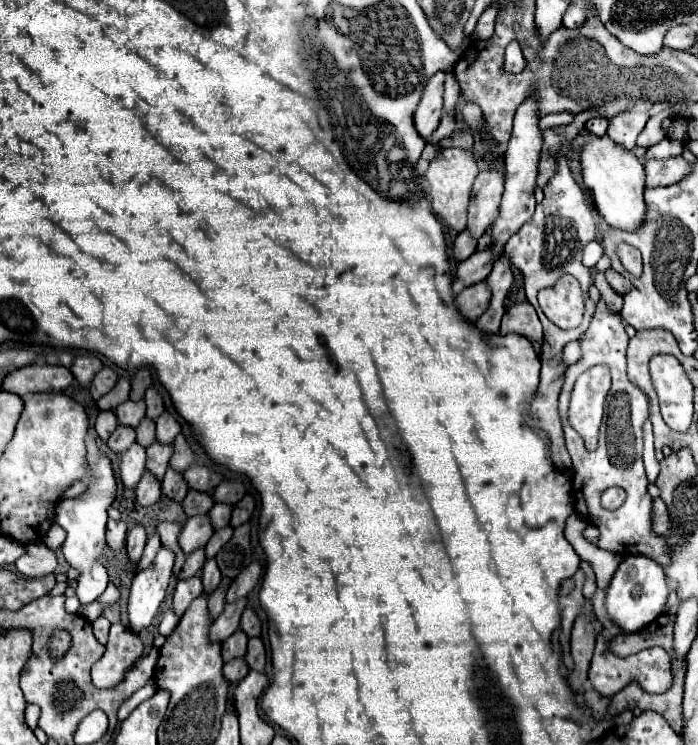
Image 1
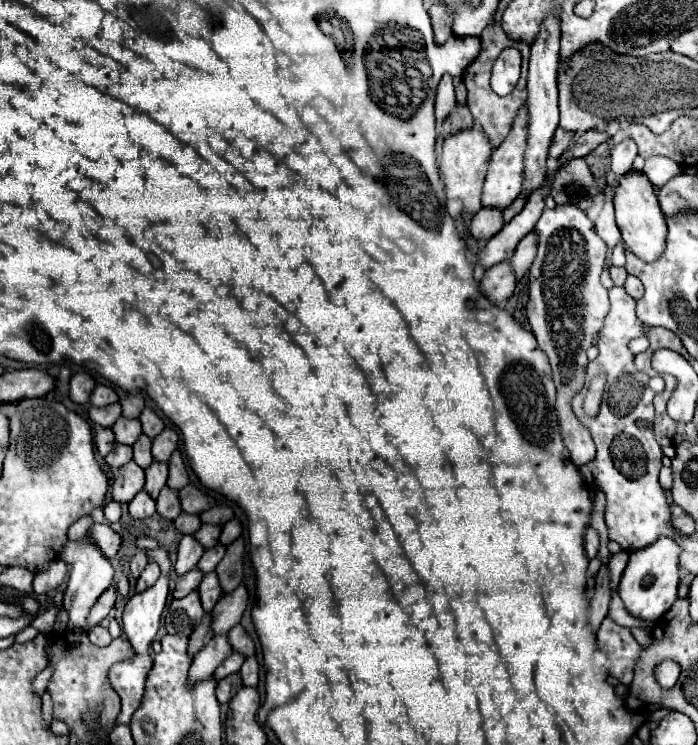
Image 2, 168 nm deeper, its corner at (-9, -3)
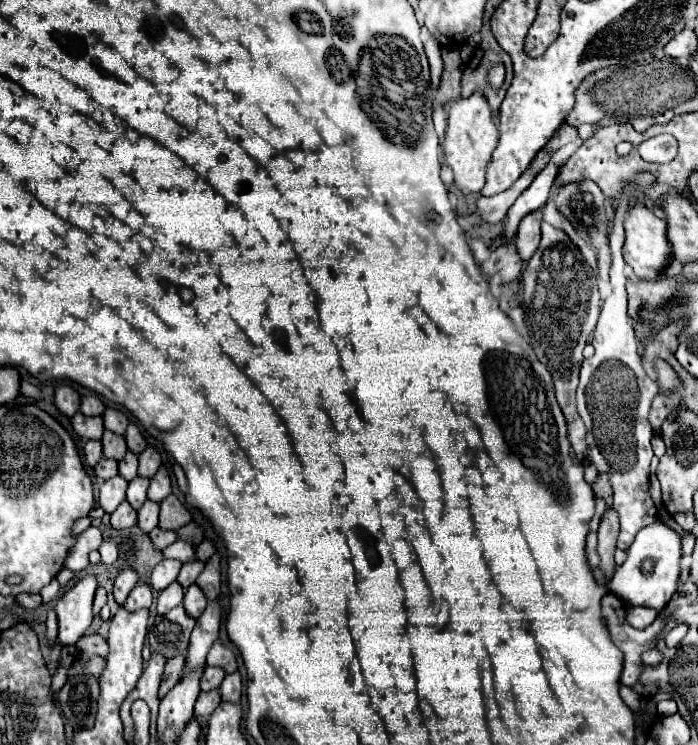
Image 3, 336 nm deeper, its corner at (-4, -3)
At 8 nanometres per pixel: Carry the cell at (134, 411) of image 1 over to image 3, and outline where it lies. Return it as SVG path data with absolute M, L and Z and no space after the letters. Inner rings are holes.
M105 430L101 442L103 442L103 454L105 454L107 458L123 460L123 456L125 456L125 452L127 452L125 436L119 436L119 434L115 434L115 432Z

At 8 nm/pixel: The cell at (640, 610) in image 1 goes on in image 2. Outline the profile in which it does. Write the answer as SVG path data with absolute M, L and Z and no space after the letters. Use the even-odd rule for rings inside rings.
M660 536L648 548L642 548L630 554L630 560L618 584L618 594L626 610L632 616L644 618L644 620L658 620L676 602L678 598L676 596L678 594L678 556L680 556L680 546L668 536Z

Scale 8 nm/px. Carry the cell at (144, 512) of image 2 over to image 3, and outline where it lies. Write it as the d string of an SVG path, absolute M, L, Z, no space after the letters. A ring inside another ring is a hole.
M125 500L119 504L119 508L111 514L111 526L115 528L131 528L137 524L137 510Z

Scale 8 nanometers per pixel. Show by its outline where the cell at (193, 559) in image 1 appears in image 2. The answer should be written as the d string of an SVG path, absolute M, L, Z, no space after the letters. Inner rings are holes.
M198 568L190 570L188 574L184 574L184 576L180 576L180 578L178 578L176 588L174 588L172 596L174 596L174 598L184 598L184 596L188 596L192 590L196 590L196 588L198 588L200 580L202 580L200 570L198 570Z

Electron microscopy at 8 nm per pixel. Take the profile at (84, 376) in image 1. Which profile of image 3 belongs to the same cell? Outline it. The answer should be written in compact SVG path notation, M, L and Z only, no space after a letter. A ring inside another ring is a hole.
M61 384L55 390L55 406L65 414L65 416L73 416L79 410L79 392L73 386Z

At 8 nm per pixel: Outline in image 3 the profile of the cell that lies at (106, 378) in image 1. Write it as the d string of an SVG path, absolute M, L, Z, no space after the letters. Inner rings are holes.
M95 394L85 396L85 398L81 400L81 412L83 412L85 416L101 416L103 410L105 410L105 406L103 406L103 402L101 402Z

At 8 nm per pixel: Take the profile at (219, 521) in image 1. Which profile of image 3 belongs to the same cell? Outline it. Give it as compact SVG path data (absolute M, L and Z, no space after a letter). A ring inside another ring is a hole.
M177 540L175 544L167 546L163 550L165 558L175 558L175 560L181 560L181 562L191 562L195 560L195 546L187 540Z

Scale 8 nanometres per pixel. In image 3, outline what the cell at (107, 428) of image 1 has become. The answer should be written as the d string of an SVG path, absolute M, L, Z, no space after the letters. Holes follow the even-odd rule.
M87 440L87 444L83 446L83 452L85 452L85 462L89 466L95 466L101 460L101 456L103 456L101 440Z

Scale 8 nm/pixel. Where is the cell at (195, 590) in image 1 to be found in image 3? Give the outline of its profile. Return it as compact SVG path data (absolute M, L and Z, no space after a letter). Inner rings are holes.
M175 606L165 616L155 616L149 628L151 652L159 652L167 658L183 654L189 646L189 636L195 628L195 620L187 616L183 606Z

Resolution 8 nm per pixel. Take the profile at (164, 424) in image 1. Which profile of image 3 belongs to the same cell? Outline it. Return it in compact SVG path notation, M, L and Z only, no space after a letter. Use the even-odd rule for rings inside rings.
M147 446L141 454L139 454L139 476L147 476L153 478L155 472L161 466L161 454L159 448L155 446Z

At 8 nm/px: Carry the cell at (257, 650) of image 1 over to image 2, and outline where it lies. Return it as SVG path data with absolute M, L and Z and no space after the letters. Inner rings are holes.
M254 656L246 658L246 662L242 664L238 674L240 674L244 686L256 686L258 684L258 662L256 662L256 658Z

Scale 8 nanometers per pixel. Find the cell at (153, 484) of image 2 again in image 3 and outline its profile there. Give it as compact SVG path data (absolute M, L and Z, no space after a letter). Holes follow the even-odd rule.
M137 476L135 480L129 482L127 500L131 502L131 506L135 506L135 510L139 510L143 506L143 502L147 500L147 488L149 488L149 478Z

